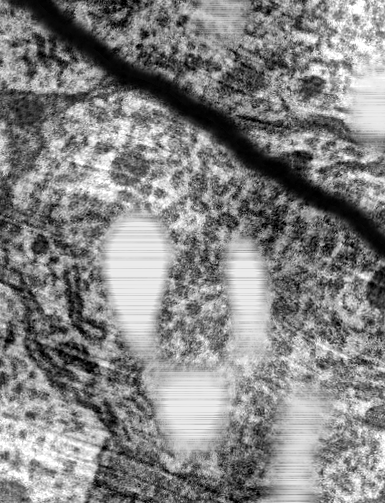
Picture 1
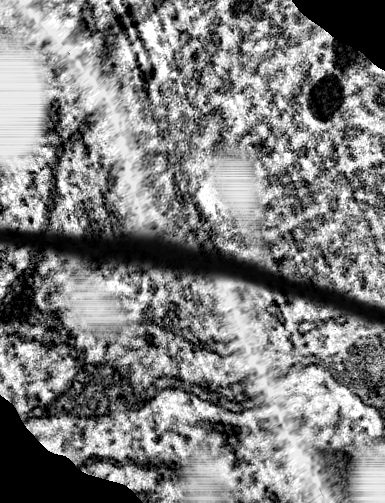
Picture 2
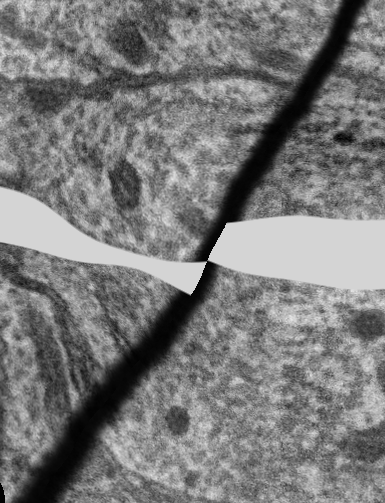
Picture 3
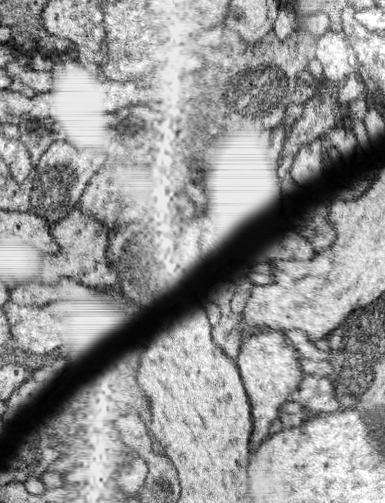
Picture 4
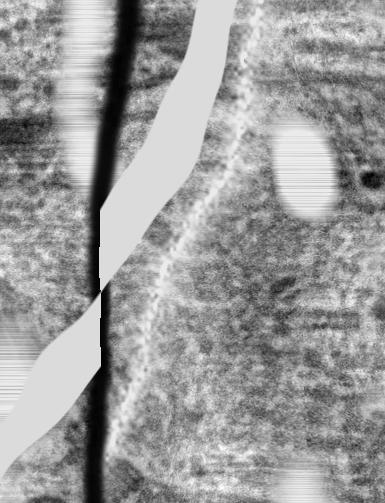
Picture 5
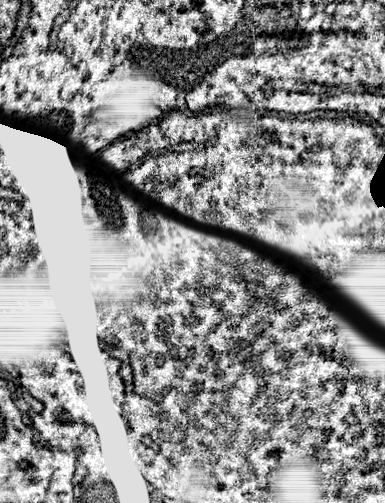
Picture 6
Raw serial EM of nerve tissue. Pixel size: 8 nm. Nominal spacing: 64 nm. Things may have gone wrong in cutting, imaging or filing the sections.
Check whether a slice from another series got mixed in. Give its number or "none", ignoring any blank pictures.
4

